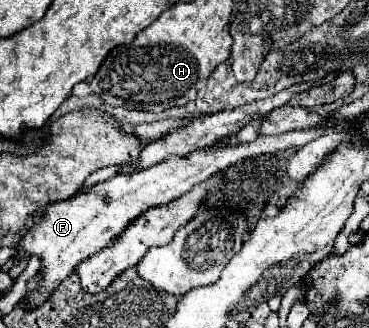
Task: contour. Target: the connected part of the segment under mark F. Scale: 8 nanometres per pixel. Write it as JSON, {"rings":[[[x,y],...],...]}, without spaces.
{"rings":[[[296,131],[286,133],[278,137],[260,135],[252,143],[238,143],[238,145],[226,145],[222,141],[216,141],[212,147],[192,151],[186,157],[168,157],[162,163],[156,163],[148,169],[134,171],[134,173],[118,173],[116,177],[108,181],[94,183],[90,187],[82,187],[76,195],[72,195],[66,201],[52,203],[44,215],[42,221],[36,223],[26,237],[16,245],[18,249],[24,249],[28,257],[40,259],[40,283],[32,293],[26,293],[26,297],[20,301],[24,309],[36,309],[48,301],[48,297],[54,293],[54,289],[74,271],[74,267],[104,247],[110,247],[114,239],[144,211],[150,207],[166,205],[172,199],[178,199],[186,191],[190,191],[194,185],[210,179],[214,173],[238,163],[246,157],[256,157],[262,153],[278,153],[290,147],[302,147],[310,143],[312,139],[324,135],[324,131]]]}

